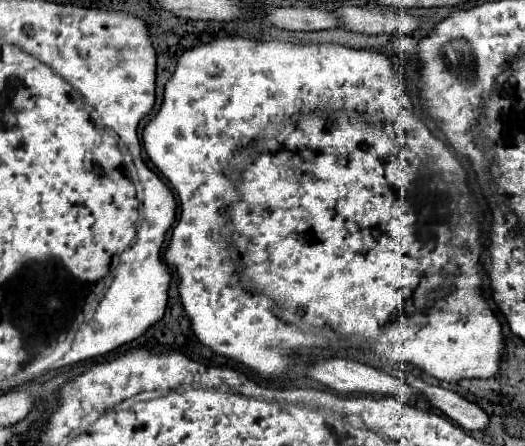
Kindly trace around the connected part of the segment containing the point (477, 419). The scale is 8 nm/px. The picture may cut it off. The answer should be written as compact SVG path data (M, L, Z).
M391 370L393 376L401 378L405 384L411 384L419 390L425 392L427 400L431 402L431 406L443 410L443 414L447 414L451 420L459 422L465 430L487 430L489 428L489 416L483 408L479 408L477 404L465 400L461 394L453 392L453 390L445 390L441 386L431 386L425 384L421 378L409 374L409 370Z

